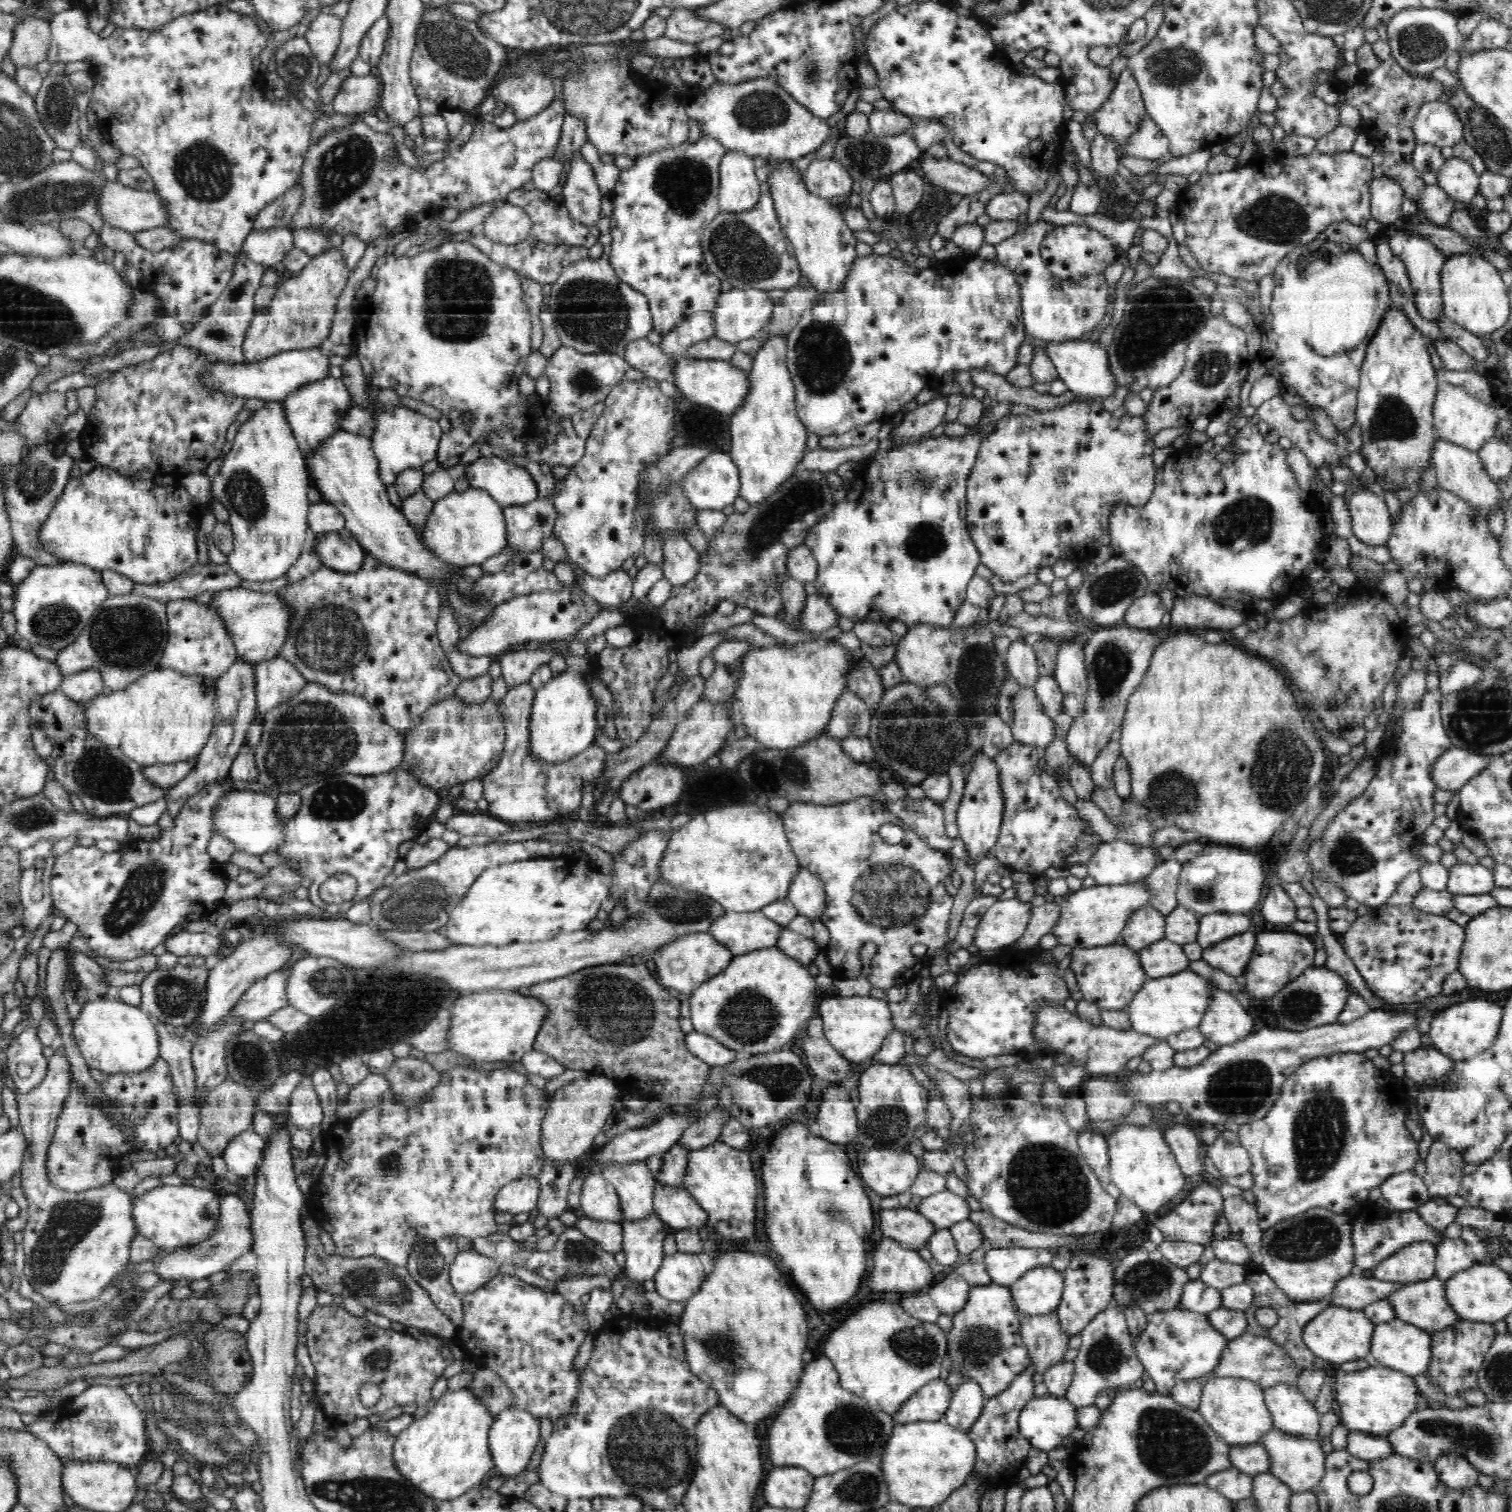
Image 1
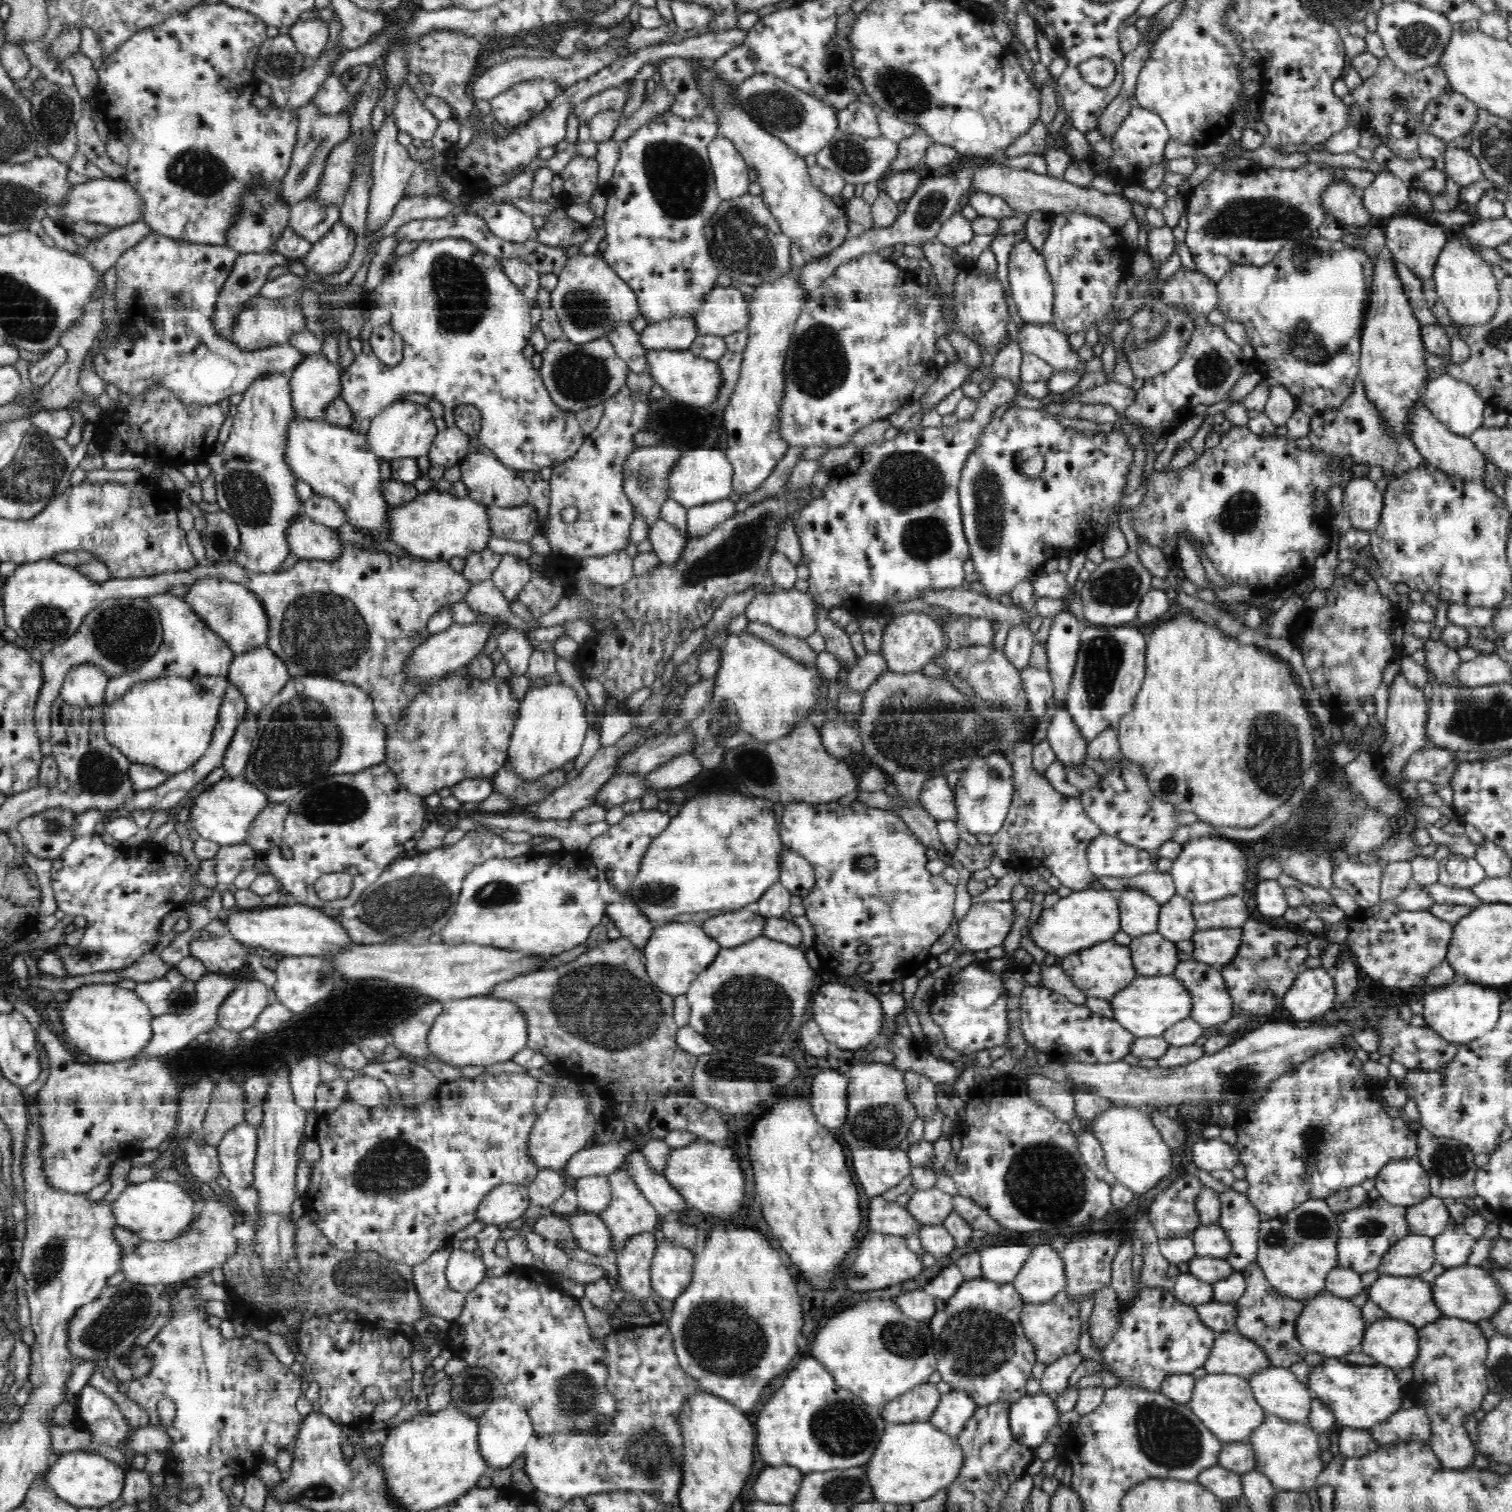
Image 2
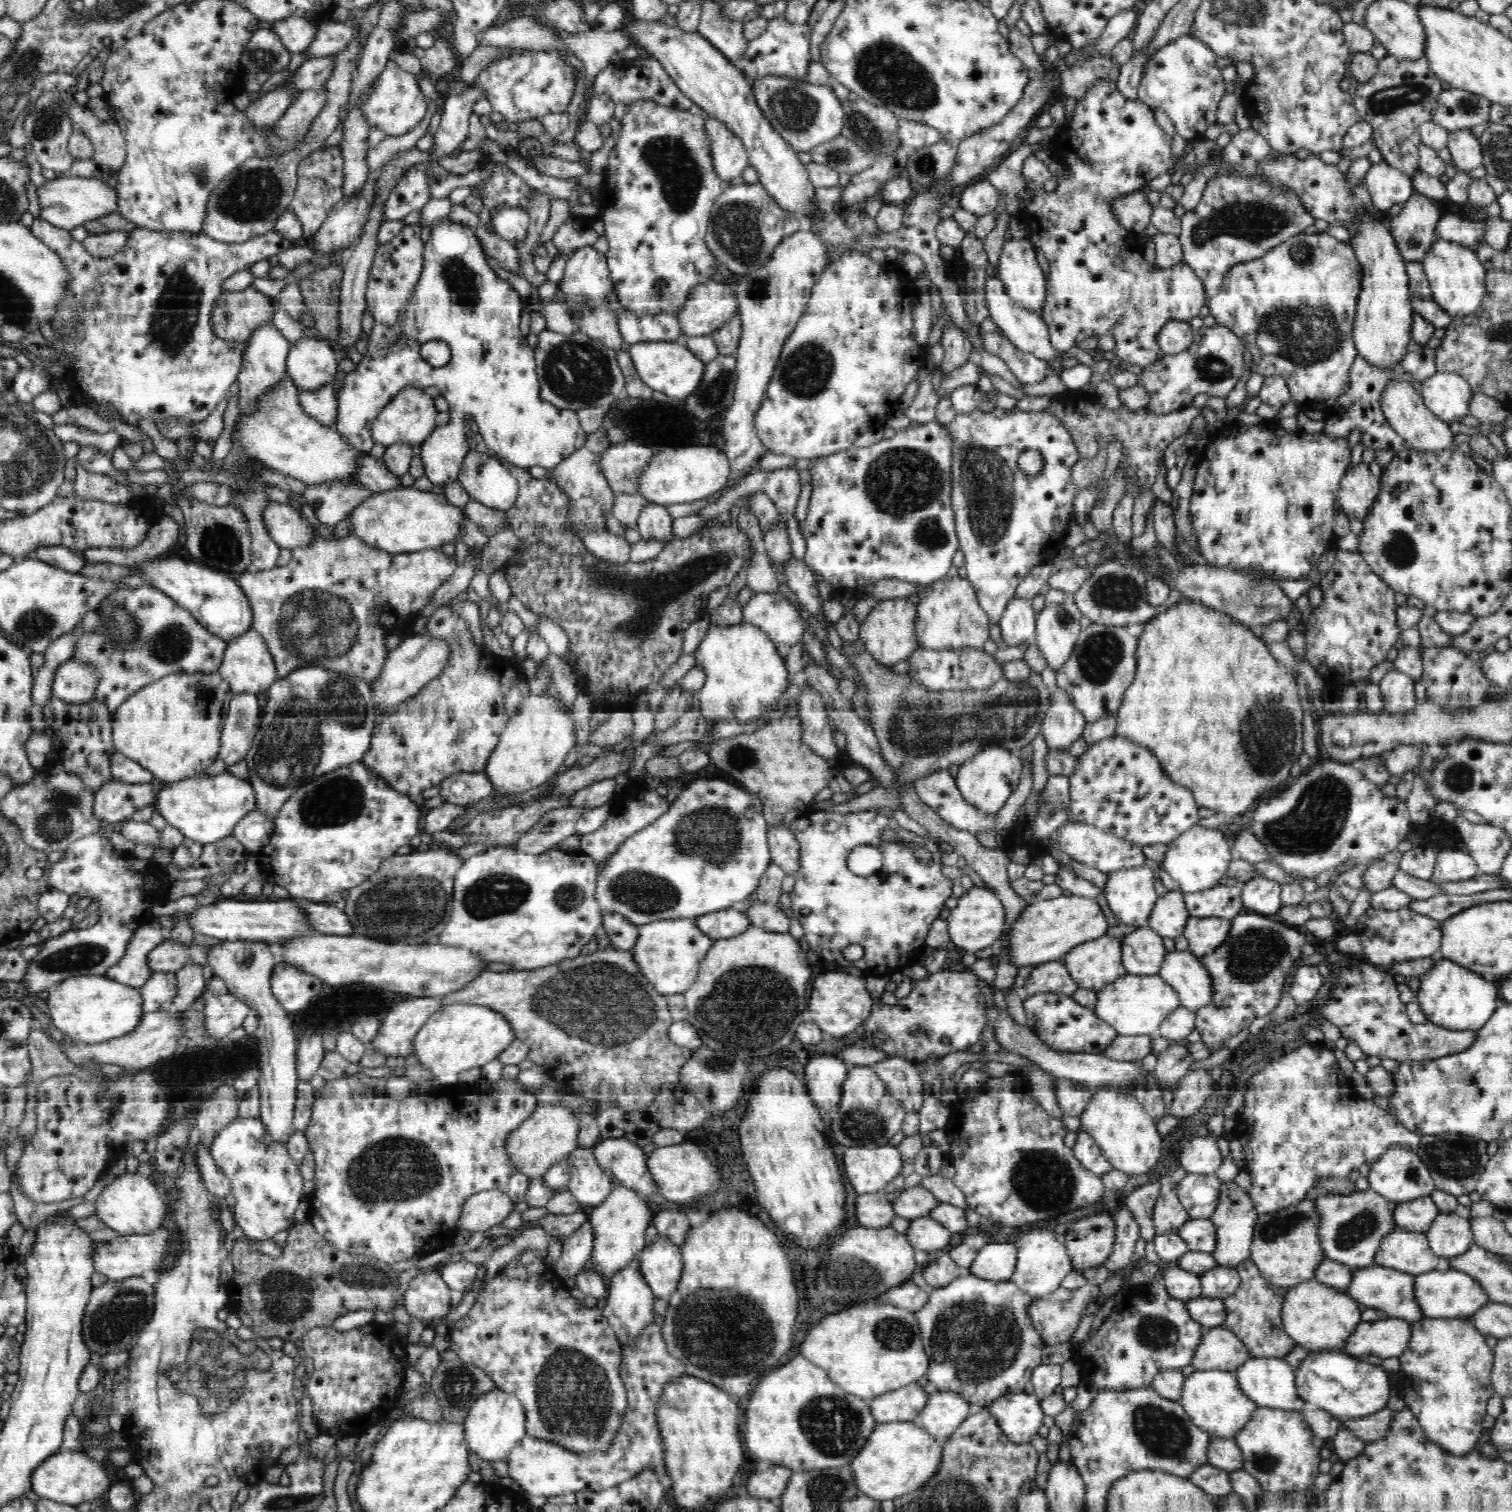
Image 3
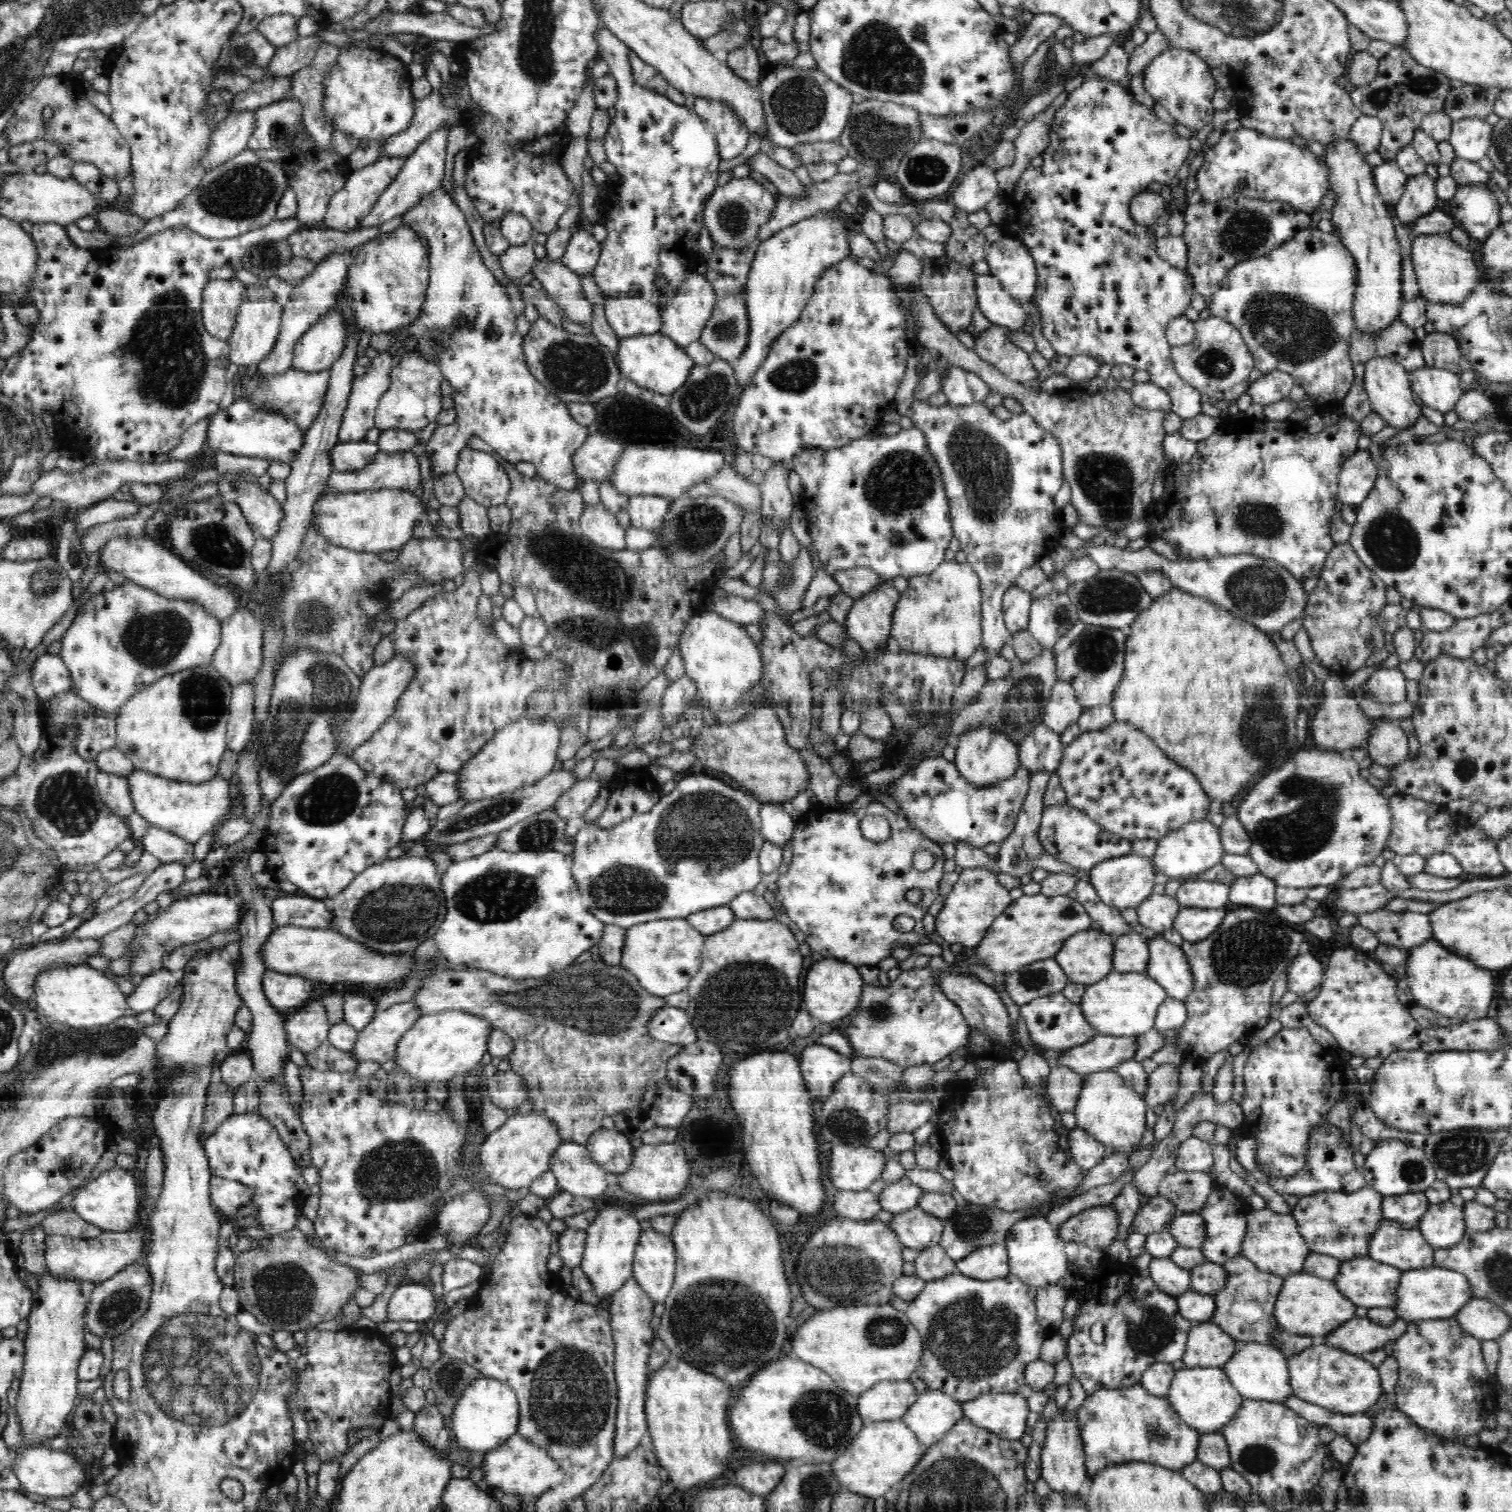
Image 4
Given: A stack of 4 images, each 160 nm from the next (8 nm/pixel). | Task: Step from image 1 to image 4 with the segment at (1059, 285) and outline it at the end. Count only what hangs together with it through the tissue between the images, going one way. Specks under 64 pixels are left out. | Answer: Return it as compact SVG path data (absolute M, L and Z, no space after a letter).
M1001 237L989 244L986 252L985 260L990 267L990 274L1000 280L1004 291L1022 304L1031 303L1037 292L1039 270L1036 269L1035 261L1028 248L1017 239Z

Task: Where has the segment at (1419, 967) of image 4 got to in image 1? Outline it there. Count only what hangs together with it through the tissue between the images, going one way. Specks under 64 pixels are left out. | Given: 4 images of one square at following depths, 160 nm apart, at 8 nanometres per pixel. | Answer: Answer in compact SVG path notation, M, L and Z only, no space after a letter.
M1469 998L1448 1006L1433 1016L1429 1036L1432 1038L1432 1045L1441 1054L1448 1055L1452 1062L1464 1062L1483 1054L1494 1044L1498 1038L1502 1017L1502 1006L1482 998Z

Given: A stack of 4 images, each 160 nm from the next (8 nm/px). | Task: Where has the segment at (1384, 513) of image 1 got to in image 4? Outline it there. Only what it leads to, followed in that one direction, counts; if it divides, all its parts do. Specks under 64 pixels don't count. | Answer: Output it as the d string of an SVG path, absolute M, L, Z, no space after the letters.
M1358 449L1347 459L1339 474L1338 499L1342 504L1359 507L1377 482L1378 465L1368 450Z

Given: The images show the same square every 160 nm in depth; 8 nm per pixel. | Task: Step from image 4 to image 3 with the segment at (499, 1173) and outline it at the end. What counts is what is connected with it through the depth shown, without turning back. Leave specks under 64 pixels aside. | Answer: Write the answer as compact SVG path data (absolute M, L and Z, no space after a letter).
M543 1104L535 1108L522 1126L508 1136L508 1153L516 1167L526 1173L532 1181L543 1174L557 1162L567 1160L579 1146L580 1120L570 1108L560 1104Z

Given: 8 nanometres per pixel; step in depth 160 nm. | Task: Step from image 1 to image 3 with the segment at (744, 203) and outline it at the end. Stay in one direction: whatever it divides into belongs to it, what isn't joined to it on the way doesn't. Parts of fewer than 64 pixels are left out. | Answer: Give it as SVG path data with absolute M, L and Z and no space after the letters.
M704 114L709 150L712 153L713 167L717 178L727 186L729 181L742 176L743 170L749 165L748 153L740 138L732 134L728 127L718 119Z

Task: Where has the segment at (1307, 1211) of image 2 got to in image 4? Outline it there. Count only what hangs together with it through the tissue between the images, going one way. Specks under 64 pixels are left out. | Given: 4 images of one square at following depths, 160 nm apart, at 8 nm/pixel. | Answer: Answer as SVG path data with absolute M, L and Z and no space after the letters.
M1268 1207L1263 1210L1249 1209L1246 1221L1248 1228L1240 1250L1241 1256L1248 1258L1258 1270L1278 1275L1282 1279L1303 1270L1304 1260L1310 1250L1307 1249L1307 1242L1300 1233L1299 1222L1292 1217L1292 1214L1276 1214Z

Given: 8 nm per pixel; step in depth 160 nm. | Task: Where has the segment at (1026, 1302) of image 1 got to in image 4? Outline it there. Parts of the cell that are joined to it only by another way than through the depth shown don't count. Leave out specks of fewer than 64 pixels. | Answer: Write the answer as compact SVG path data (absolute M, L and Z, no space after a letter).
M1045 1217L1020 1218L1006 1233L1004 1244L1008 1250L1009 1272L1030 1287L1056 1286L1068 1272L1066 1242L1059 1237L1059 1228Z

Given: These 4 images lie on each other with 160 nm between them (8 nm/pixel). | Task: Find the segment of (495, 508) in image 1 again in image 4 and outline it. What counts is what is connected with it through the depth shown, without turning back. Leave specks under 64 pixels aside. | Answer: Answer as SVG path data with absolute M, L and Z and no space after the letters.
M381 488L377 491L347 492L347 493L321 493L316 502L316 515L313 516L313 523L319 532L323 533L334 545L343 545L352 550L360 552L379 553L380 550L400 549L402 544L408 544L412 536L414 524L420 522L420 516L424 514L426 506L420 502L412 491L402 491L396 488Z

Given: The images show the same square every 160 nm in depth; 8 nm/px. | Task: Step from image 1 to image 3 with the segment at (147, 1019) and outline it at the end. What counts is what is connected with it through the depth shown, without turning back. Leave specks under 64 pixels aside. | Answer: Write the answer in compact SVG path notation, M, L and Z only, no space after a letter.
M76 975L64 980L63 983L50 987L47 991L47 1006L48 1012L50 1012L47 1019L52 1022L53 1028L59 1028L62 1033L70 1036L72 1041L84 1044L99 1045L116 1040L116 1038L124 1038L132 1032L136 1032L144 1014L140 990L115 982L105 975Z

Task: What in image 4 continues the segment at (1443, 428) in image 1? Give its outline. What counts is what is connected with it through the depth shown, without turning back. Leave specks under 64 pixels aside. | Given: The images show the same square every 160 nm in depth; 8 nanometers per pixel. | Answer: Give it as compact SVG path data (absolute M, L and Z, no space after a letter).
M1418 368L1410 374L1411 389L1416 392L1422 405L1444 414L1454 410L1456 402L1464 393L1460 387L1460 376L1436 368Z

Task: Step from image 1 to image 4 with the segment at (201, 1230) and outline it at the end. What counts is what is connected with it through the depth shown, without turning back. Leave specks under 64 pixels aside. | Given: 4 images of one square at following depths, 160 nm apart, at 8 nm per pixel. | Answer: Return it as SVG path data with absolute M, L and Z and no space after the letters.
M115 1167L101 1172L100 1176L92 1182L80 1185L80 1190L76 1192L70 1209L74 1210L78 1217L98 1226L103 1231L126 1232L132 1231L132 1224L138 1218L140 1204L142 1204L142 1200L140 1200L136 1182L134 1182L134 1175L126 1169Z

